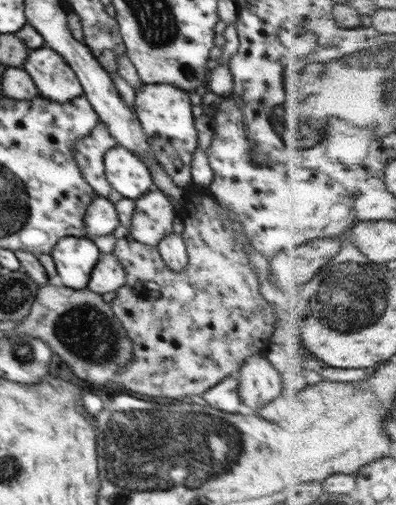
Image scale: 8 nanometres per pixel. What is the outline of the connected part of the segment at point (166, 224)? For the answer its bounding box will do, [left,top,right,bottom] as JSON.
[129,188,176,249]

